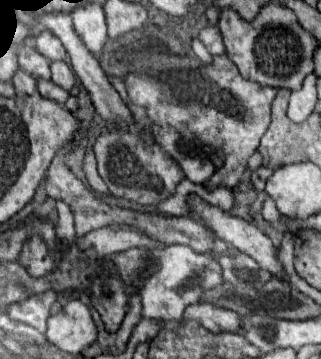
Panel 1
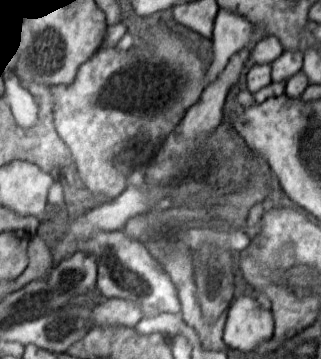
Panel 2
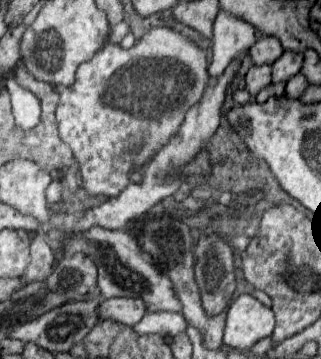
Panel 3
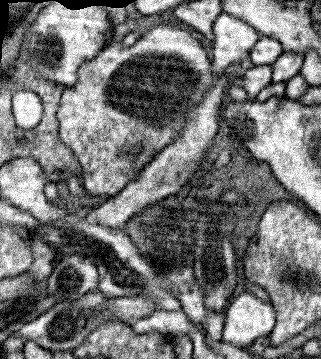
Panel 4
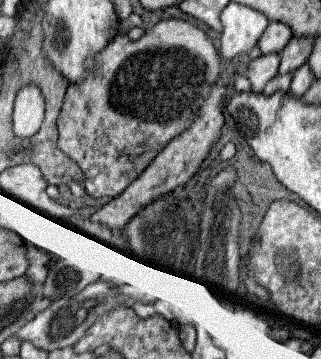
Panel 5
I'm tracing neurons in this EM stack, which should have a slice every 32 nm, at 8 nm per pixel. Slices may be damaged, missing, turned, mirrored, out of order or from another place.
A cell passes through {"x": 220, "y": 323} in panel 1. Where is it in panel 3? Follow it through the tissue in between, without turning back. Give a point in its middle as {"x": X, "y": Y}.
{"x": 129, "y": 311}

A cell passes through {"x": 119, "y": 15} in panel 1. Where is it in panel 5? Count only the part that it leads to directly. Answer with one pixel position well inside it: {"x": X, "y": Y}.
{"x": 209, "y": 4}

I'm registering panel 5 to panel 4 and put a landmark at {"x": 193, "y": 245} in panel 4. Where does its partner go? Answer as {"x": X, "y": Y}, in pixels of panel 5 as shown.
{"x": 197, "y": 245}

